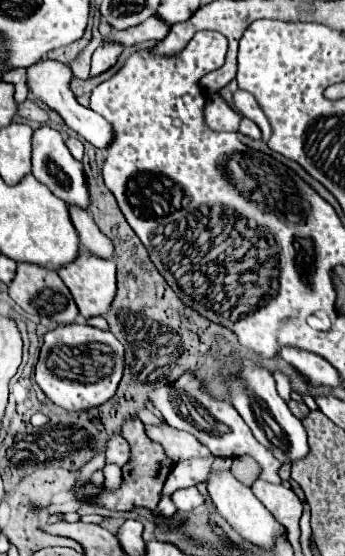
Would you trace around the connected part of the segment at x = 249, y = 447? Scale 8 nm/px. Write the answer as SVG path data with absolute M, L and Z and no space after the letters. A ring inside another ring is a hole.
M191 372L183 374L175 384L155 388L149 394L149 398L159 408L159 412L163 414L163 418L169 426L193 434L197 440L201 440L203 446L207 446L211 450L213 456L237 458L237 456L247 454L247 456L255 458L257 464L261 466L261 476L259 476L261 480L267 480L271 484L281 484L281 476L279 476L281 462L277 458L273 458L273 454L255 440L249 426L245 426L243 418L237 414L237 410L229 402L215 400L201 388L195 374L191 374Z

